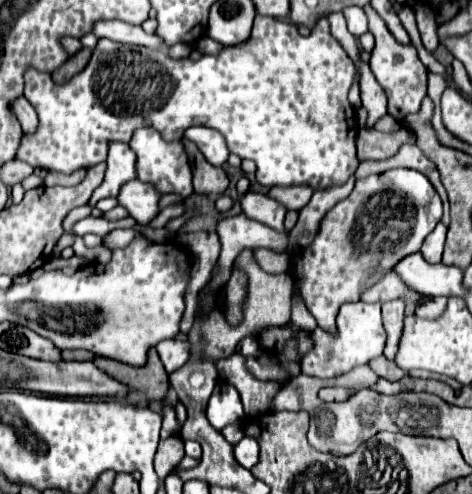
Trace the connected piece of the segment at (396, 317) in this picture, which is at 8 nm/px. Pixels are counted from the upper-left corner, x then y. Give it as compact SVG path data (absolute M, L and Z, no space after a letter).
M400 298L400 300L392 300L392 302L386 302L382 306L382 320L384 320L384 328L386 328L386 348L384 348L384 356L386 358L394 358L396 356L396 344L398 344L398 338L400 338L400 332L402 332L402 318L404 318L404 306L406 302Z

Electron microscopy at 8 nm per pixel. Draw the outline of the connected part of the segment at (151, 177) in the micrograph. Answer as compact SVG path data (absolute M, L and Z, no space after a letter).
M140 128L134 132L130 140L130 148L136 154L136 178L138 180L152 184L162 194L174 192L174 194L180 194L182 198L192 194L192 170L190 170L190 162L180 140L166 142L160 138L160 134L154 128Z

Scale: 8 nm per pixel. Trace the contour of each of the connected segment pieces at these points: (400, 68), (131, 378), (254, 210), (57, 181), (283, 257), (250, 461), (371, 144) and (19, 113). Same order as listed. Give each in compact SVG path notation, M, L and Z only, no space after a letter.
M368 4L364 6L364 12L368 16L368 30L374 34L374 48L370 52L370 70L374 74L374 78L380 80L380 86L384 88L386 96L388 96L388 112L402 122L406 114L410 112L418 112L420 110L420 102L426 96L426 78L428 78L428 70L426 66L420 62L416 48L412 44L402 46L394 40L394 36L388 32L384 20L376 14L376 10Z
M156 348L148 350L148 360L144 366L130 366L120 360L104 358L104 356L94 356L94 364L100 366L100 370L114 376L116 380L128 384L130 388L146 392L150 400L162 402L166 398L168 372L164 370Z
M244 192L242 196L238 196L238 202L248 218L279 232L285 232L284 219L287 209L274 199L258 192Z
M78 170L74 174L60 174L60 172L48 172L46 186L76 186L86 176L86 170Z
M258 248L254 252L256 260L260 260L260 266L266 270L266 272L272 272L272 274L280 274L280 272L286 272L288 270L288 254L278 254L274 250L268 250L268 248Z
M244 438L238 444L234 444L234 458L244 466L244 468L252 468L258 460L258 446L252 438Z
M360 128L356 136L358 160L384 160L396 154L396 148L400 148L402 142L414 142L412 132L406 132L406 128L394 134L384 134L374 128Z
M20 96L18 100L12 102L12 112L16 112L14 116L18 118L24 132L34 132L36 130L36 124L38 124L36 112L34 112L34 108L30 106L30 102L24 96Z

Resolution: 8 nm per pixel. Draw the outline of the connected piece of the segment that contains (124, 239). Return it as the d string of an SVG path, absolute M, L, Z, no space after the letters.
M130 228L130 230L112 230L112 232L108 232L108 234L102 238L102 244L104 244L106 248L110 248L110 250L122 248L122 246L128 246L138 234L140 234L140 232L134 230L134 228Z

